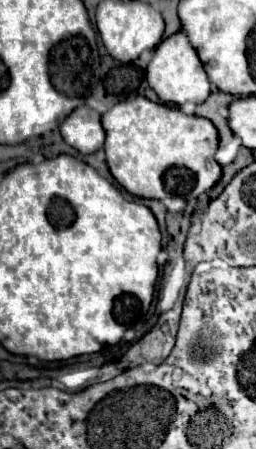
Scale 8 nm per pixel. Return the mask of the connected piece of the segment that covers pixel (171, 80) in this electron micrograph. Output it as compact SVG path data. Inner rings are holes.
M176 32L158 44L158 48L154 50L154 58L146 68L146 80L150 88L158 94L158 98L166 104L176 104L176 106L182 106L186 102L202 104L210 94L210 82L204 72L204 66L198 60L198 54L190 46L184 32Z

